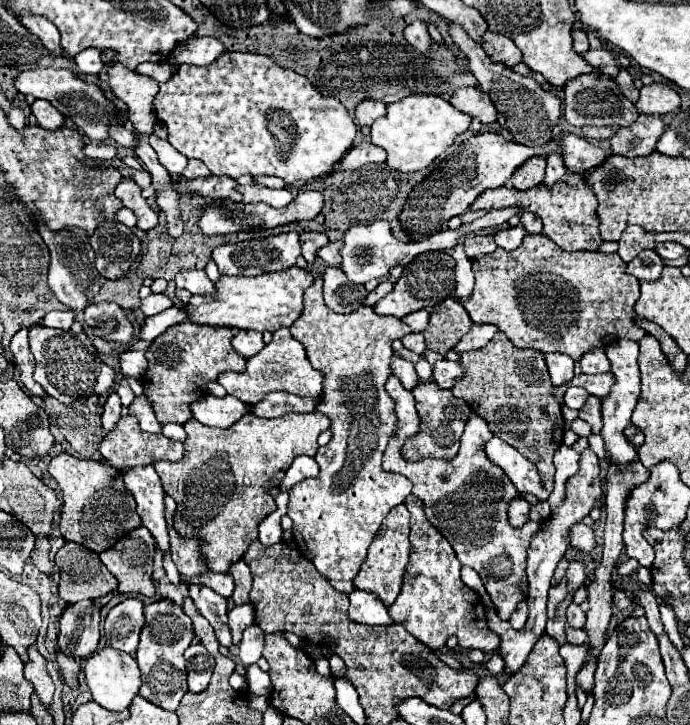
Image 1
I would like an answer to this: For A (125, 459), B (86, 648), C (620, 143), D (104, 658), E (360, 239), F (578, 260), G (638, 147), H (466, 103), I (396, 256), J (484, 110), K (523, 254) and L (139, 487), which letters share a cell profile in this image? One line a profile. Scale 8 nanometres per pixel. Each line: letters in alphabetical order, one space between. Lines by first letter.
A
B
C G
D
E I
F K
H J
L

